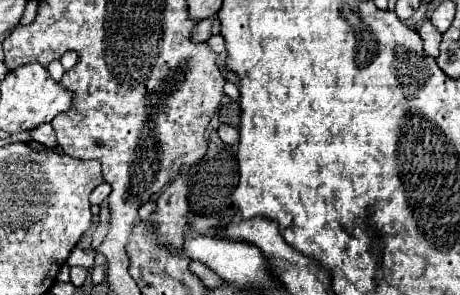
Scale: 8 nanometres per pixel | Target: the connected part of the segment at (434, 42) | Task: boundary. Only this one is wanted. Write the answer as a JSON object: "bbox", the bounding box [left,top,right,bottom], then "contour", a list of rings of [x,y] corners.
{"bbox":[418,20,442,58],"contour":[[[426,20],[426,22],[418,28],[418,34],[420,34],[422,42],[424,42],[424,50],[426,50],[426,54],[430,54],[430,56],[436,58],[436,56],[439,55],[442,34],[430,24],[430,20]]]}

